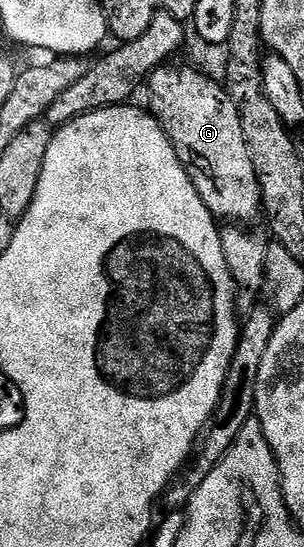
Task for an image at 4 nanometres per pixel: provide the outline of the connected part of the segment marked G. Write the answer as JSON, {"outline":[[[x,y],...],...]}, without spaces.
{"outline":[[[162,66],[156,68],[154,72],[149,73],[147,77],[147,88],[149,84],[149,104],[148,111],[153,113],[153,117],[161,123],[161,128],[167,134],[167,138],[171,142],[171,146],[175,150],[175,154],[179,158],[179,162],[187,170],[187,174],[191,178],[191,182],[195,186],[195,190],[199,194],[199,198],[203,198],[203,206],[207,206],[207,210],[213,215],[213,219],[218,222],[232,222],[237,226],[252,225],[252,220],[262,215],[261,206],[261,187],[259,186],[259,178],[255,174],[255,165],[251,163],[251,154],[247,151],[247,138],[243,138],[243,122],[239,118],[239,110],[235,106],[235,102],[231,102],[231,98],[225,93],[224,87],[220,83],[217,84],[213,80],[208,80],[201,72],[196,72],[193,68],[169,68],[170,66]]]}

